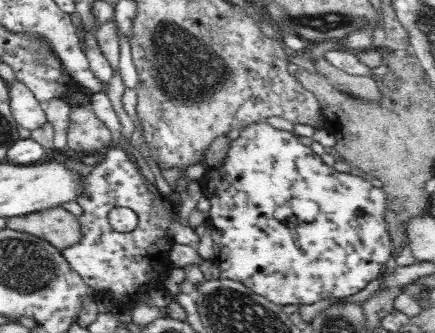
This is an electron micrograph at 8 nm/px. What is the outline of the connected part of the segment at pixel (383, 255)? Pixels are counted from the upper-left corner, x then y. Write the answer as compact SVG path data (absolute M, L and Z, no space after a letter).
M265 121L247 125L241 130L240 135L230 142L223 164L218 168L208 168L199 184L204 196L209 198L211 205L208 225L213 229L213 241L210 245L215 253L211 261L219 269L221 277L231 278L246 284L253 293L263 296L267 301L273 302L279 307L315 304L328 298L353 296L353 294L365 289L369 282L377 279L383 267L392 258L391 248L393 246L391 246L391 236L387 232L387 220L385 220L389 197L387 197L385 189L373 186L370 177L363 176L355 170L348 173L338 172L333 166L325 164L321 155L316 154L311 146L301 144L293 132L276 129Z

